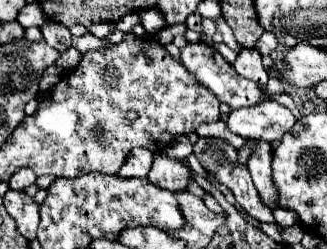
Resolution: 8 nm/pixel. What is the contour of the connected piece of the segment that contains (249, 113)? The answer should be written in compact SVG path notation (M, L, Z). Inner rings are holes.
M264 101L260 105L238 109L228 117L230 119L226 119L226 123L230 131L242 135L244 139L256 137L264 141L280 139L296 123L294 113L276 101Z

